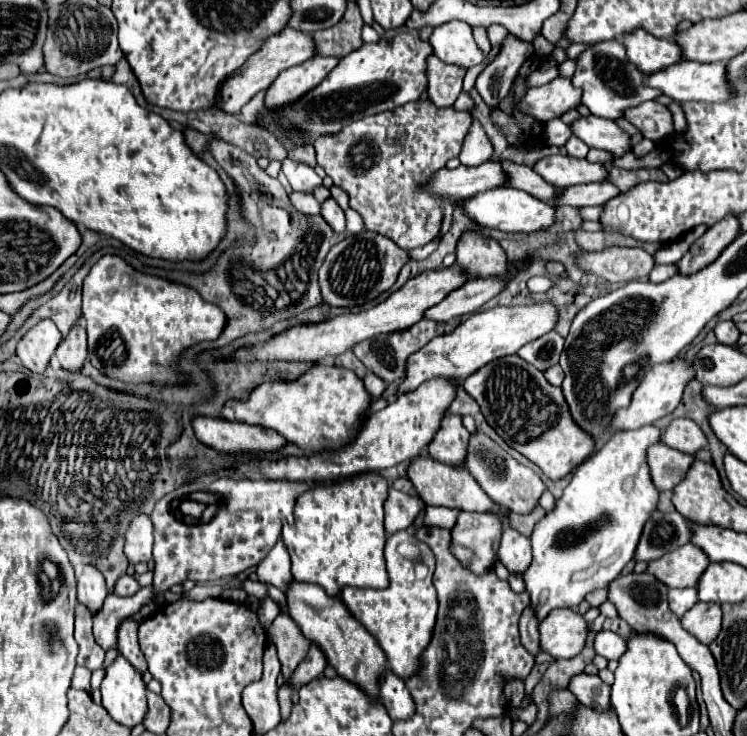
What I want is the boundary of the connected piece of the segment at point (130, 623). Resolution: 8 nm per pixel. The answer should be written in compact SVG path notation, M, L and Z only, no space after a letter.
M125 619L119 627L119 653L125 655L125 659L139 671L145 673L147 671L147 661L139 649L137 643L137 623L133 619Z

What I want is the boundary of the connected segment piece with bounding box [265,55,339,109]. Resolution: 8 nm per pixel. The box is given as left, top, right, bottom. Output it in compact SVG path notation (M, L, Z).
M317 55L311 61L305 61L303 65L283 71L267 89L265 105L269 109L283 109L285 105L299 101L301 95L309 93L309 89L315 89L331 73L337 61L339 57Z

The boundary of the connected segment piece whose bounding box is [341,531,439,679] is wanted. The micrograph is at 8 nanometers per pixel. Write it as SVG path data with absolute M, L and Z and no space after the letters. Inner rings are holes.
M399 531L387 539L385 555L387 555L387 573L389 587L387 589L357 589L345 587L341 599L349 605L351 615L377 639L381 649L387 653L389 669L401 677L409 679L421 671L421 653L427 649L433 627L437 619L437 593L431 583L431 575L416 571L414 559L418 556L417 540L409 531Z

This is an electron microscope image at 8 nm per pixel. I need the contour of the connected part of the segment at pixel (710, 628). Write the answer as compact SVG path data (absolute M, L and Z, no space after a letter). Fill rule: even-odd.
M697 603L681 617L681 625L701 643L709 645L721 629L721 607L717 603Z

